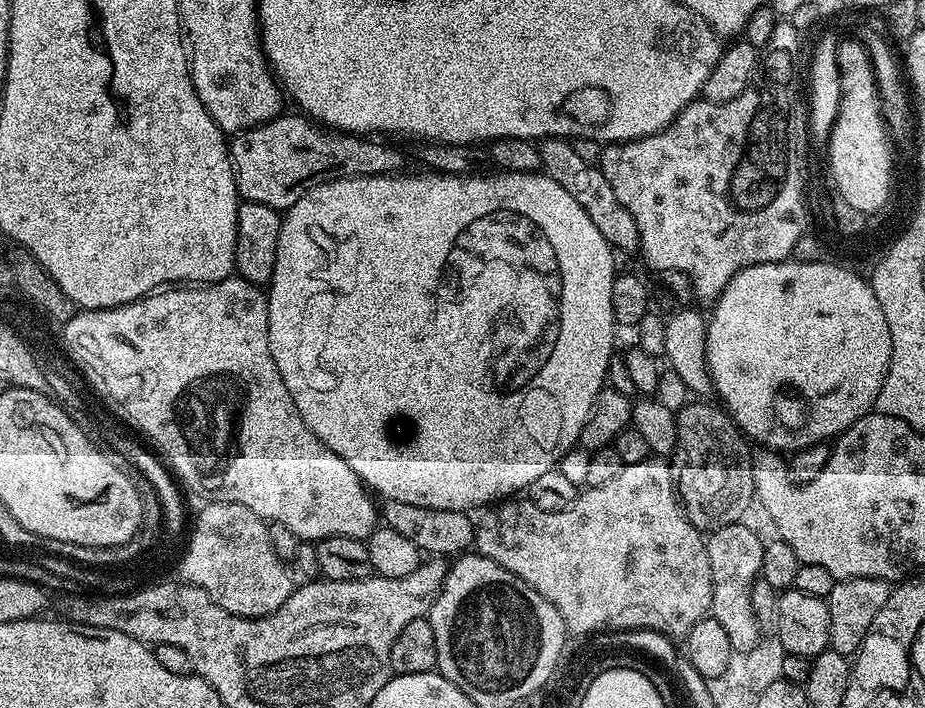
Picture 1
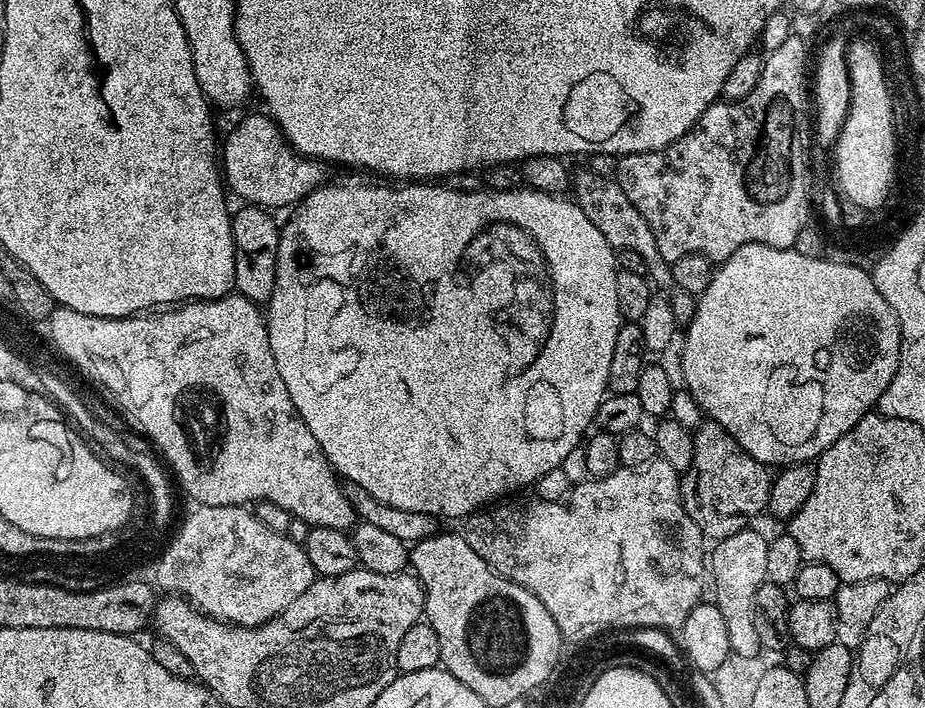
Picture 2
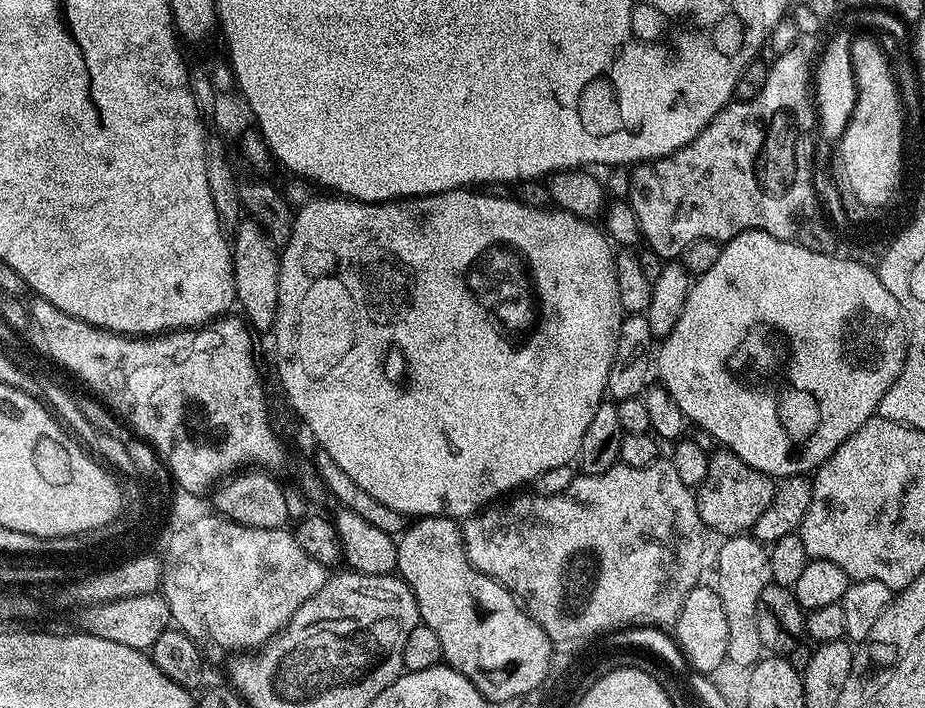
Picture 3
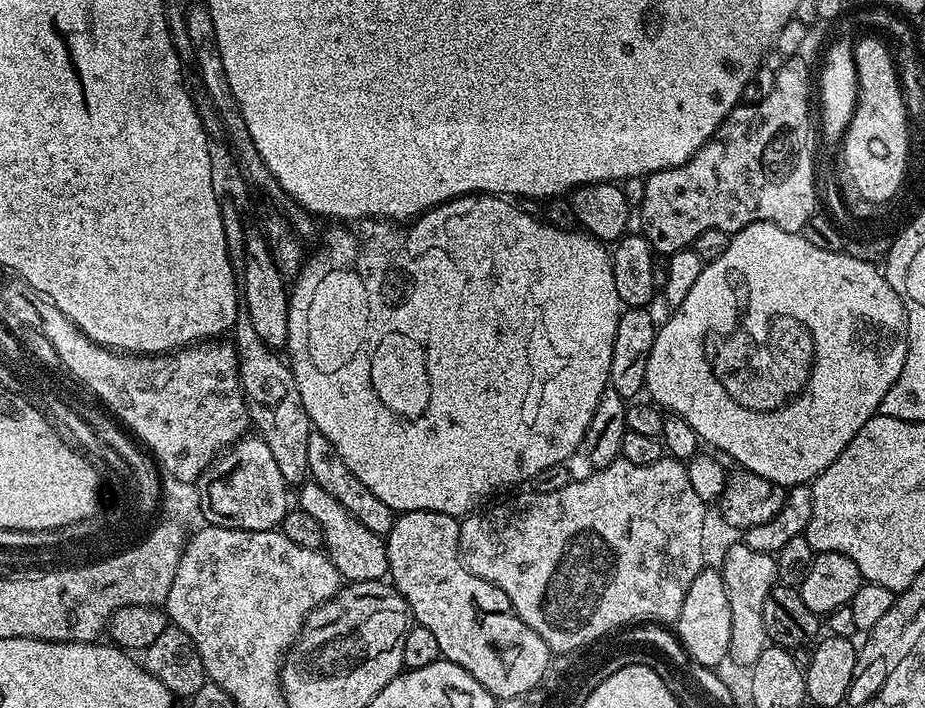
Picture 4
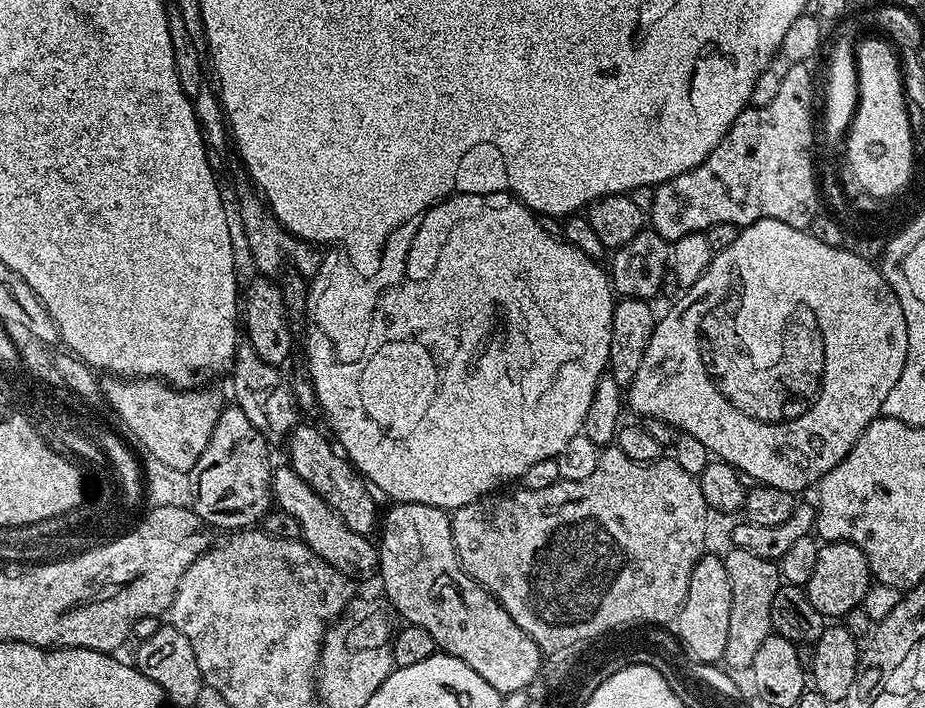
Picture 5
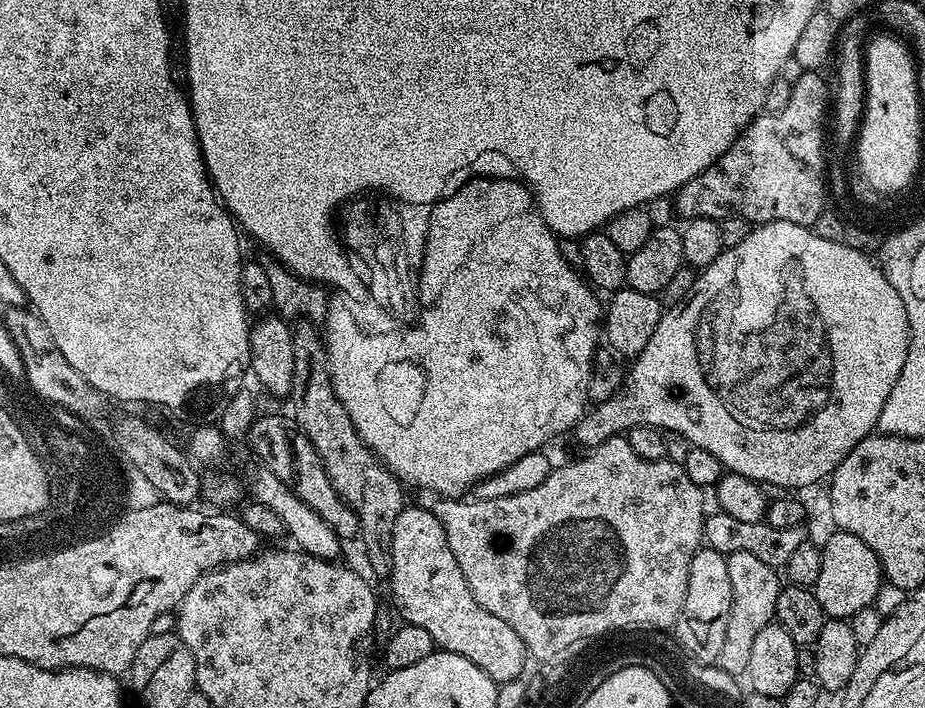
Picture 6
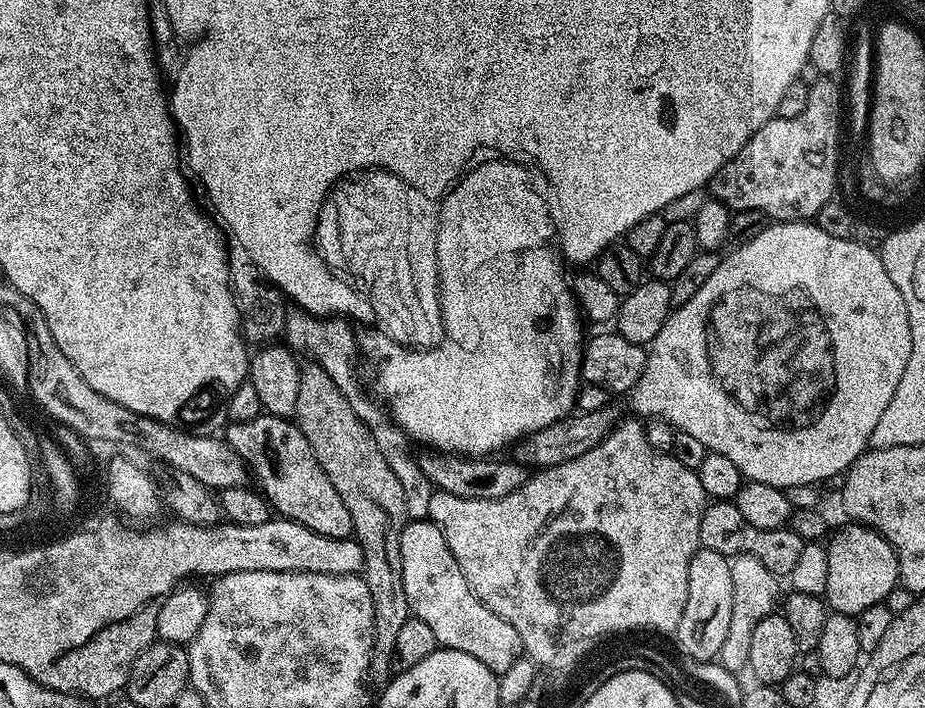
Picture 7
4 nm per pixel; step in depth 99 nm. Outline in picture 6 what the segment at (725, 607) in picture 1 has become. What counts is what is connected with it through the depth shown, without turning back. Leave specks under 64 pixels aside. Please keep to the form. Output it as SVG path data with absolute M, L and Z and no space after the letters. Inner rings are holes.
M729 552L727 557L726 570L730 570L732 605L730 618L726 622L726 642L722 642L722 650L715 663L726 674L740 678L747 673L750 666L750 649L754 646L754 638L758 638L762 626L771 624L776 619L782 576L777 569L766 566L766 562L754 558L754 554Z

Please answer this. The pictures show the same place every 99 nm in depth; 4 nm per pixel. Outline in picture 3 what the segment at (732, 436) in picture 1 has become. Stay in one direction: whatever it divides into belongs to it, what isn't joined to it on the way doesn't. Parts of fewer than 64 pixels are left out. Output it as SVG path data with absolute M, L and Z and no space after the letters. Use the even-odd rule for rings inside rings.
M720 446L708 457L708 469L703 484L698 488L698 514L709 533L721 532L721 537L739 536L747 533L762 518L766 506L776 489L773 477L765 472L754 470L738 458L738 454L729 452Z

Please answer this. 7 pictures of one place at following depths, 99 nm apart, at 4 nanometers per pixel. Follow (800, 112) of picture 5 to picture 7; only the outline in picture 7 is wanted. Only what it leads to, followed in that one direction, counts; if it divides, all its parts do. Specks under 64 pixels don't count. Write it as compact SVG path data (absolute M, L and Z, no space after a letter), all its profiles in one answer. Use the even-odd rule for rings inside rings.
M816 78L820 80L811 81L808 89L808 101L806 102L806 110L802 110L802 114L798 114L798 118L782 118L776 116L770 122L766 122L754 135L746 142L746 146L742 146L742 150L738 150L738 154L734 154L732 160L727 160L722 167L716 171L714 178L710 182L711 195L719 200L729 210L740 211L760 211L762 215L771 218L776 222L808 222L819 214L828 201L828 191L832 187L832 162L833 162L833 145L835 144L835 127L836 121L842 116L842 88L836 85L832 78Z

